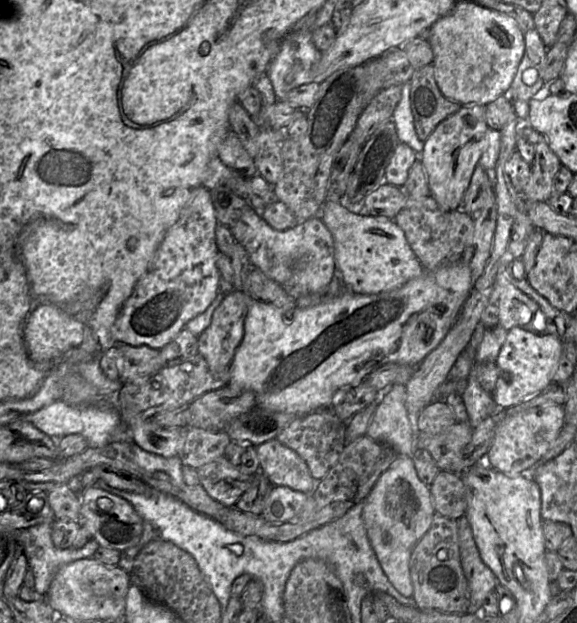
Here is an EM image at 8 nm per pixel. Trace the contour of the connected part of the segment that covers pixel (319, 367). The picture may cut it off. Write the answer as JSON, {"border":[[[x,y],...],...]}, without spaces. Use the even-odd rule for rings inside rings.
{"border":[[[237,242],[231,260],[233,289],[245,293],[249,304],[243,339],[227,368],[229,381],[226,386],[252,391],[259,408],[296,417],[328,409],[346,390],[357,386],[380,366],[393,362],[417,367],[446,337],[473,288],[470,269],[459,261],[424,272],[391,291],[357,294],[344,289],[320,303],[284,313],[277,306],[253,299],[247,293],[246,279],[253,266],[245,248]]]}

